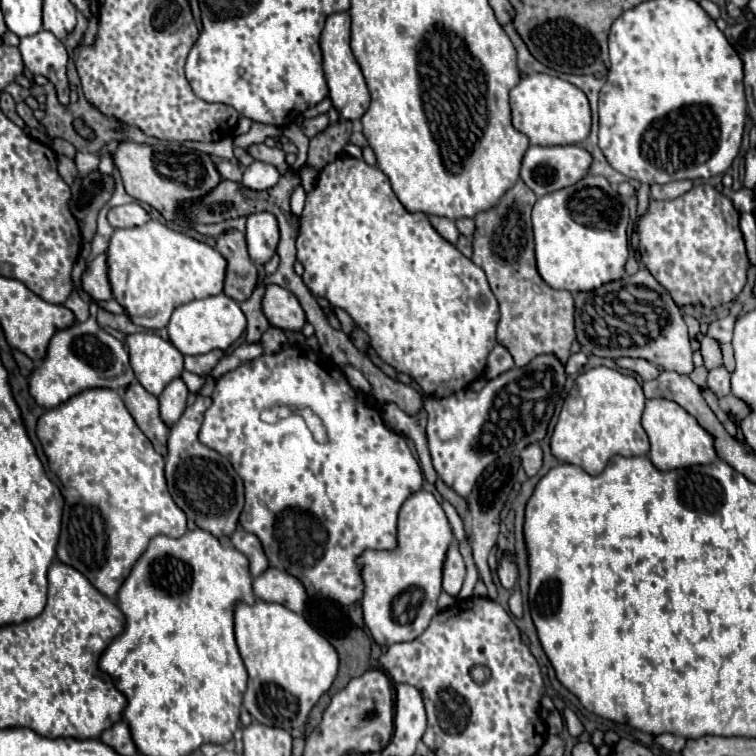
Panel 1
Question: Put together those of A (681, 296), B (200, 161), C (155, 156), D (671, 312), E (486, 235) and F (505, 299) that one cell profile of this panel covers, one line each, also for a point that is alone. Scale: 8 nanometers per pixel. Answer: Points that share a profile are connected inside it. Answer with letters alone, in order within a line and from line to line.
A
B C
D
E F

